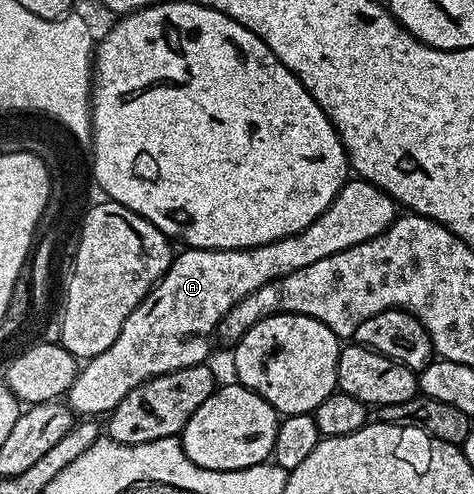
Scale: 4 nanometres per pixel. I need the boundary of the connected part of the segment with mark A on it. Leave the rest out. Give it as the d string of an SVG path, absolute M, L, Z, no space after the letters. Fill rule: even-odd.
M350 178L335 194L331 206L311 222L299 234L291 234L287 238L279 238L275 242L267 242L254 248L185 248L174 255L167 274L155 287L131 310L127 322L123 322L123 330L119 330L119 338L103 350L95 358L84 361L80 365L75 382L67 393L67 403L74 413L81 418L101 418L112 412L135 386L147 382L156 376L162 376L175 370L183 370L187 366L204 364L209 356L209 336L216 333L221 320L247 294L259 290L259 286L267 286L272 280L283 278L287 274L295 274L295 270L303 270L303 266L312 266L322 258L331 258L331 254L339 254L343 250L351 250L351 246L359 246L379 234L383 234L399 215L399 205L379 186L360 178Z

